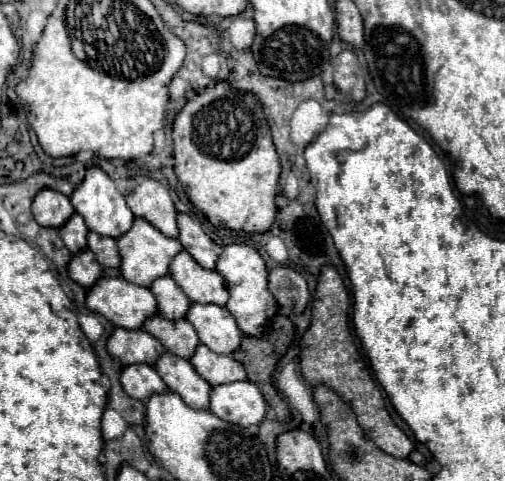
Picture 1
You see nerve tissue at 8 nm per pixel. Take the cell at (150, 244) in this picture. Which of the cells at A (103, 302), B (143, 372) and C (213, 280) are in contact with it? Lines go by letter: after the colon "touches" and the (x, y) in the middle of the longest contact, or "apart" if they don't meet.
A: touches (134, 283)
B: apart
C: touches (171, 260)

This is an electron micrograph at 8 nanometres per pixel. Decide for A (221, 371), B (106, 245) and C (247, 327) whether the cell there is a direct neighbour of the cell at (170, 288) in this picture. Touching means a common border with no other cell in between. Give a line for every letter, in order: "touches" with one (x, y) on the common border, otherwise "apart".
A: apart
B: apart
C: apart

